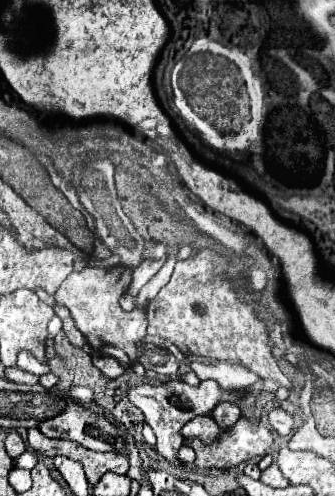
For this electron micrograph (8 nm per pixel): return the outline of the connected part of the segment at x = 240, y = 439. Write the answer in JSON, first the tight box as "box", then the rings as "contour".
{"box":[185,419,273,469],"contour":[[[239,419],[235,427],[223,431],[213,445],[203,445],[199,439],[187,439],[185,443],[197,453],[195,465],[229,469],[245,459],[265,455],[273,443],[273,433],[263,425],[251,425]]]}

